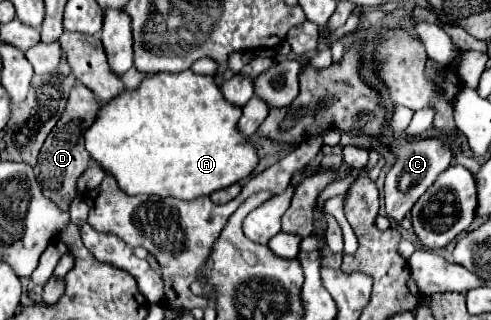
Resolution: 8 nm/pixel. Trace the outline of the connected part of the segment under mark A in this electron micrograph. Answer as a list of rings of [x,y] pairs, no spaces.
[[[159,72],[145,76],[135,90],[125,90],[111,102],[103,104],[97,122],[85,132],[85,148],[91,158],[115,174],[121,190],[127,194],[161,194],[179,200],[209,196],[215,190],[229,188],[253,174],[259,164],[253,140],[237,130],[241,108],[227,102],[211,74]]]

